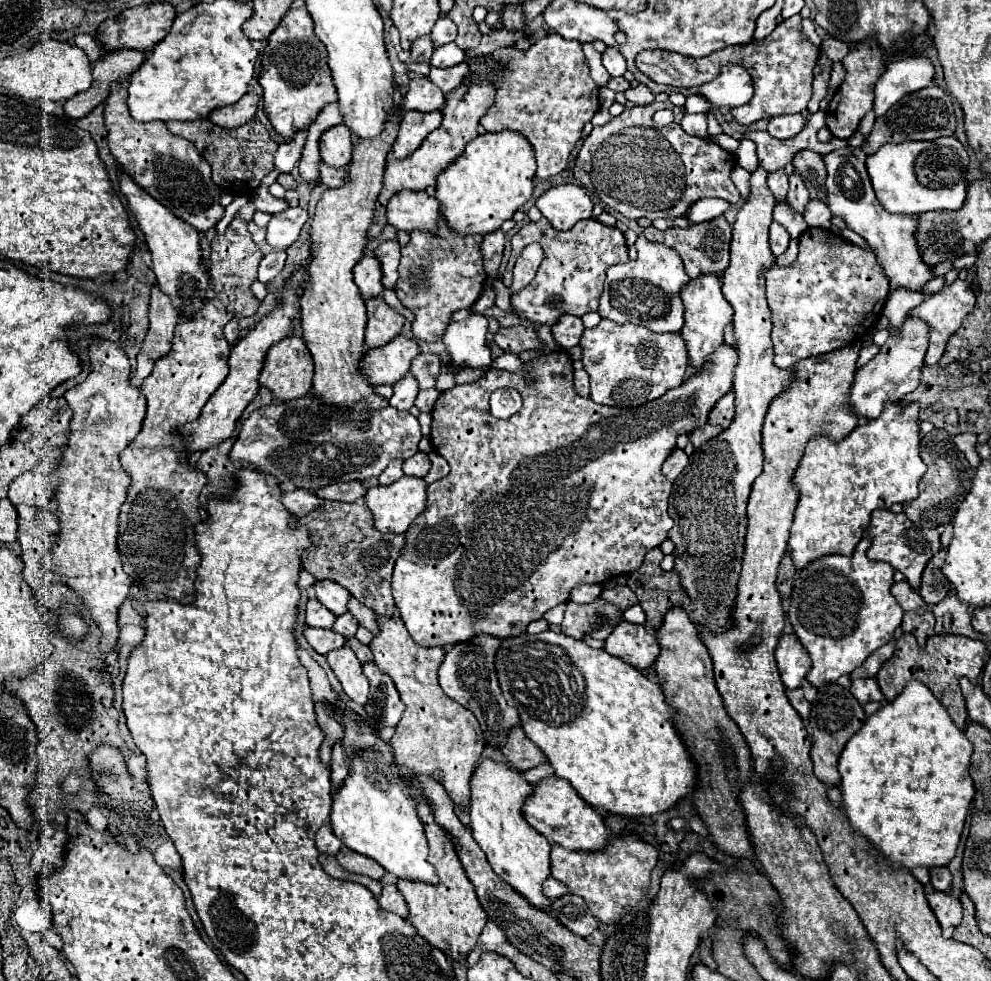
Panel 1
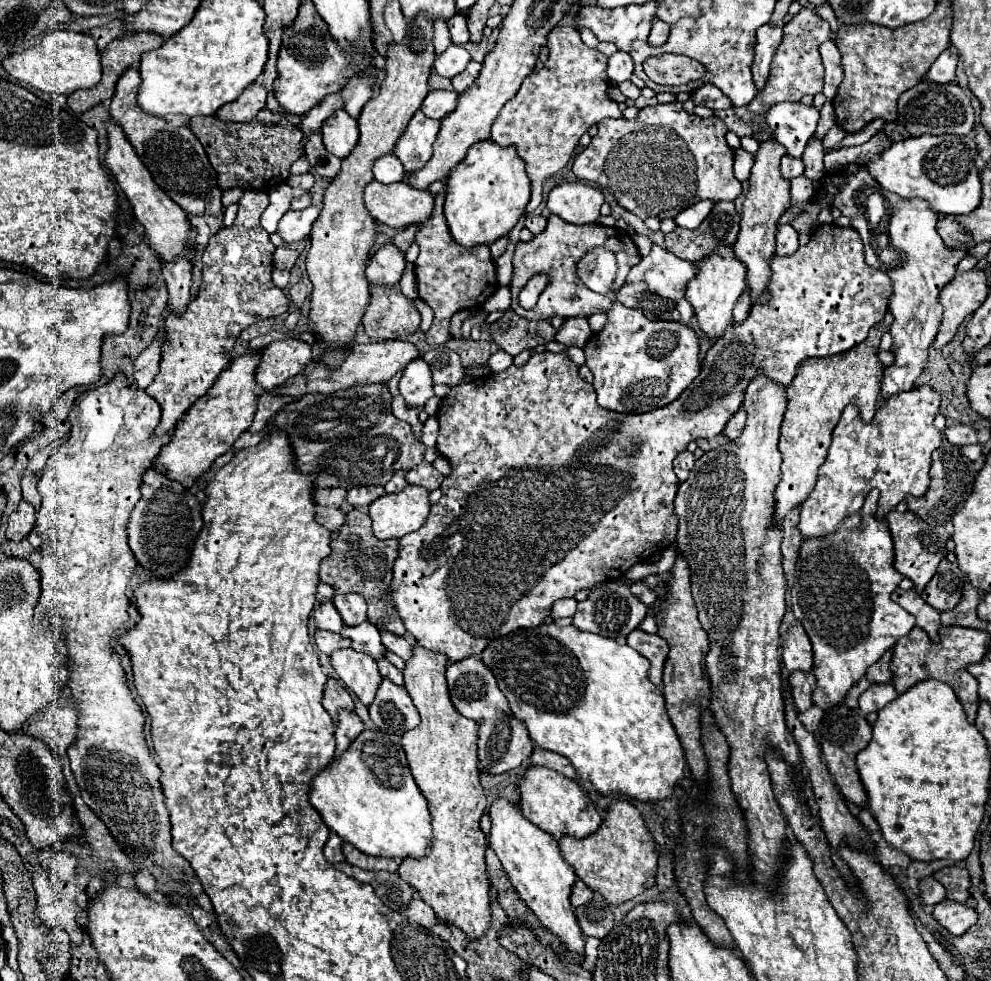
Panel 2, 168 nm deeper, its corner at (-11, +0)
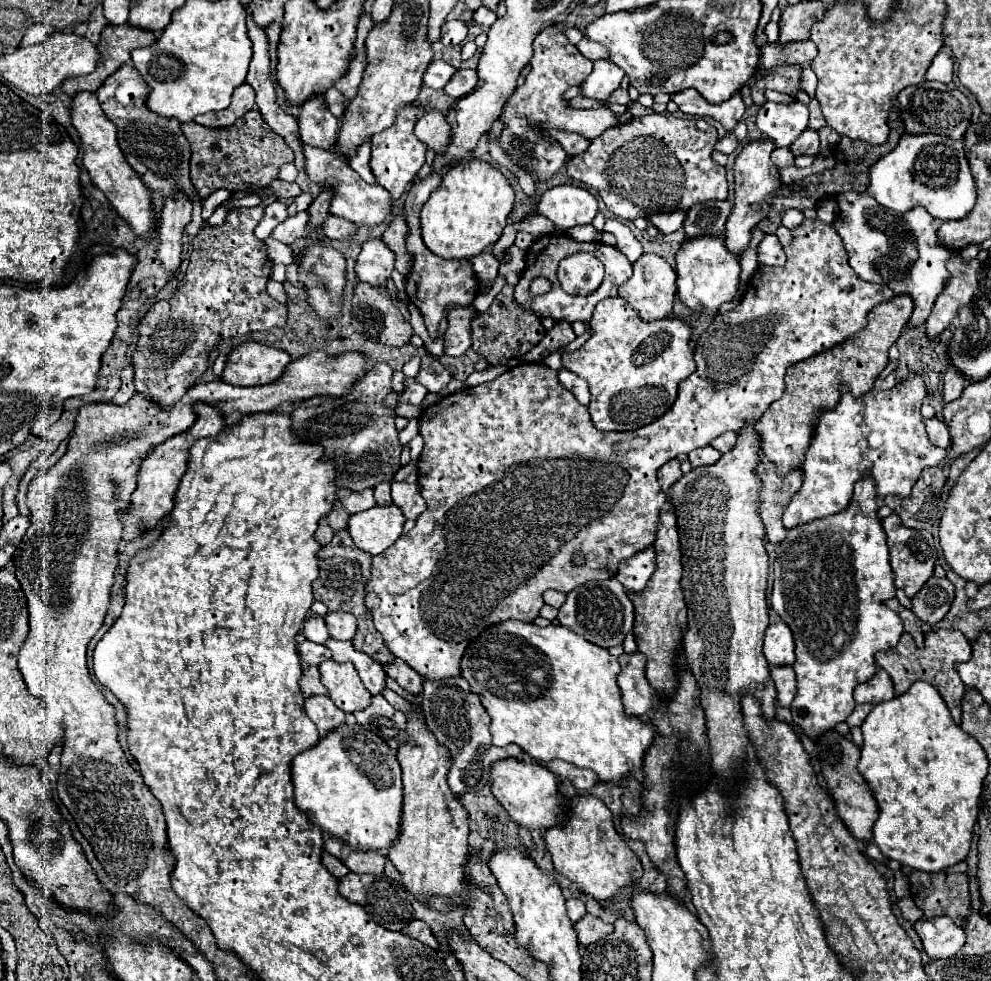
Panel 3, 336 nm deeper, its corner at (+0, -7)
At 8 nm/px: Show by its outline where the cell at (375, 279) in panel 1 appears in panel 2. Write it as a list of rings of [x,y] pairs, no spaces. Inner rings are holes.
[[[387,243],[369,259],[365,275],[367,281],[373,285],[397,285],[403,269],[405,269],[403,253],[393,243]]]

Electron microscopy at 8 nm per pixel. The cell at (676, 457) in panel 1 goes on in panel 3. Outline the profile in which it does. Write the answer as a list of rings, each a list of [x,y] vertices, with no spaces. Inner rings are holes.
[[[674,458],[670,462],[666,462],[660,470],[658,470],[658,482],[660,488],[666,492],[668,488],[672,488],[672,484],[676,484],[682,478],[682,470],[680,470],[680,462]]]

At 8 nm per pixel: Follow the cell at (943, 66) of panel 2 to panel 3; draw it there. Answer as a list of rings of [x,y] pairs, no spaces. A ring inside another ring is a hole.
[[[938,52],[936,58],[932,60],[932,66],[928,68],[928,80],[938,80],[948,84],[952,80],[952,74],[954,74],[954,60],[948,54]]]

